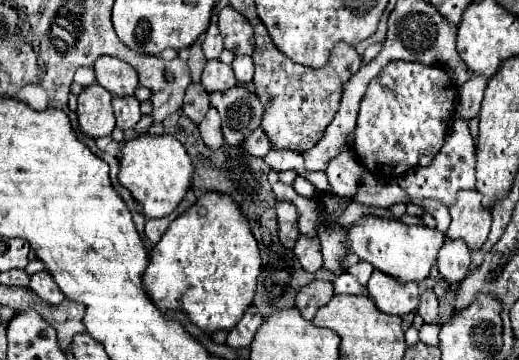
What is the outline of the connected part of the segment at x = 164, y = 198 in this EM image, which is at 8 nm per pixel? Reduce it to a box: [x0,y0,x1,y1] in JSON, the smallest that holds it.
[118,134,192,218]

